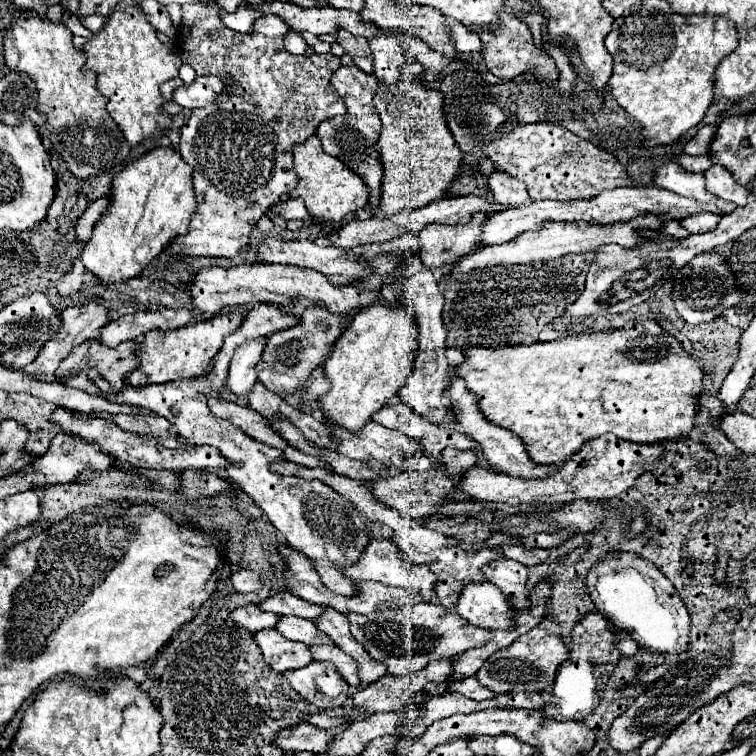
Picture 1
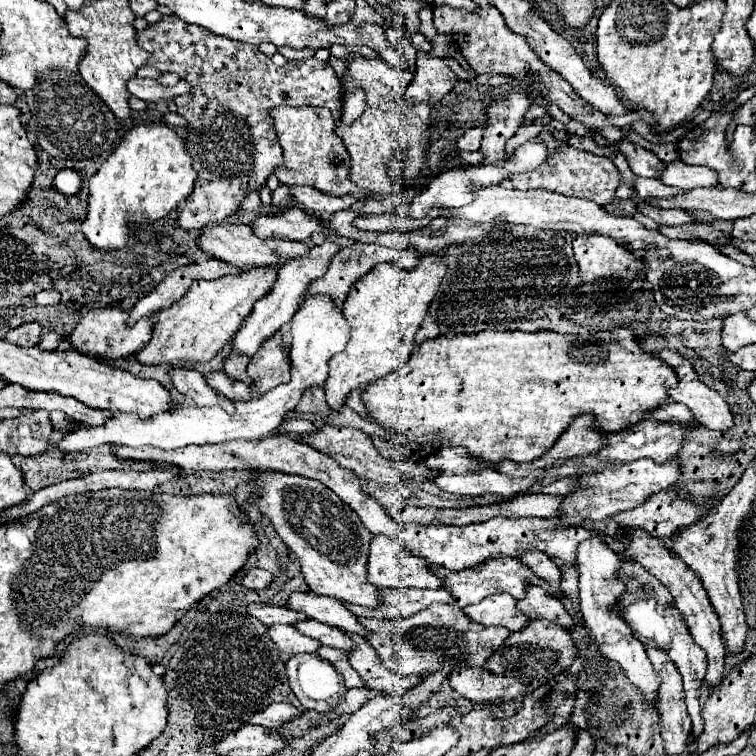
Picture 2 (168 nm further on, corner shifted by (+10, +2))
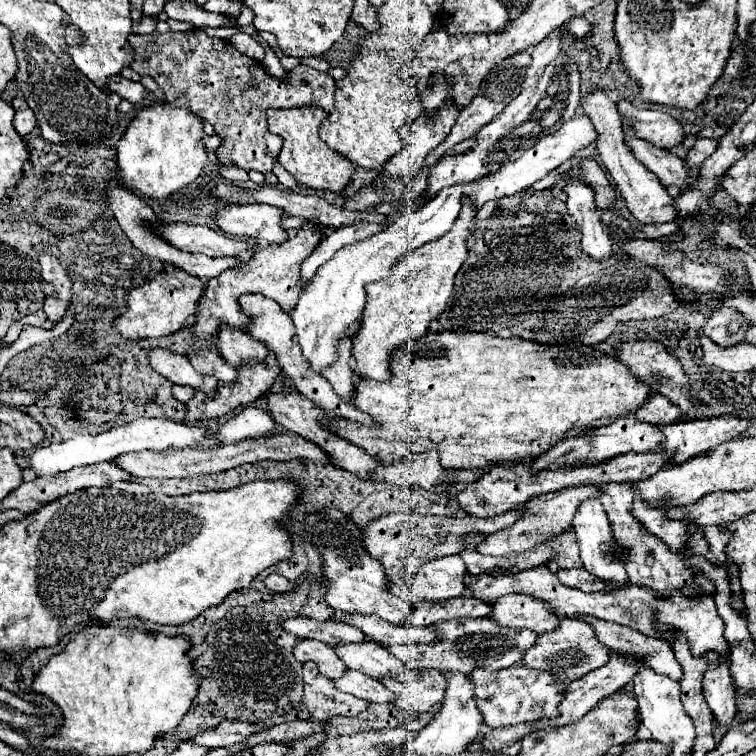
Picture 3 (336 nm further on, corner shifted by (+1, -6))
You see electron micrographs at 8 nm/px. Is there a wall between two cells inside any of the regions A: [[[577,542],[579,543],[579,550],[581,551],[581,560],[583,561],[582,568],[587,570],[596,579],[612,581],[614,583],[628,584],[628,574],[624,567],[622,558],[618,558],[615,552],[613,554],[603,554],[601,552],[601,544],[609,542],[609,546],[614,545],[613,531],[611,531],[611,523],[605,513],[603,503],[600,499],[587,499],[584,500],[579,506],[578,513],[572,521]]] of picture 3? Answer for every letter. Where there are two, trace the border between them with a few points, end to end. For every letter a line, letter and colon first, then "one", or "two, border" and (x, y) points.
A: one

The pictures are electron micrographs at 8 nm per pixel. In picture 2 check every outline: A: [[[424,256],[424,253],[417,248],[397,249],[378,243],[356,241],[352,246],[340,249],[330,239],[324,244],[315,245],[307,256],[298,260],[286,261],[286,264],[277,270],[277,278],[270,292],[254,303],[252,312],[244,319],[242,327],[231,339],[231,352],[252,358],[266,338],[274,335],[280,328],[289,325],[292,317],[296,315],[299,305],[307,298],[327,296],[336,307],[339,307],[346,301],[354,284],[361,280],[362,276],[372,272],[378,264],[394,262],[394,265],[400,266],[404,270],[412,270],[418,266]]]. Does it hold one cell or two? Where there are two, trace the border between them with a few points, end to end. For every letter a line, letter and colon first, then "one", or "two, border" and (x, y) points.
A: two, border (339, 248), (329, 259), (322, 275), (314, 278), (305, 287), (300, 298), (302, 301)

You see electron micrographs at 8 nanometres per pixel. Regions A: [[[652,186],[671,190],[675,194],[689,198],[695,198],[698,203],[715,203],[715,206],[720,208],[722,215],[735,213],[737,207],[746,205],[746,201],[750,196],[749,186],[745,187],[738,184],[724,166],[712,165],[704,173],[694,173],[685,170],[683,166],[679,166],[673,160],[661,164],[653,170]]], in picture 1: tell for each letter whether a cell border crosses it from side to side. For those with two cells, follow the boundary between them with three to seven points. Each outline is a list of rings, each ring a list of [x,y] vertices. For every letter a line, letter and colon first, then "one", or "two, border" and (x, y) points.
A: two, border (703, 173), (705, 189), (720, 198), (733, 201), (736, 207)

